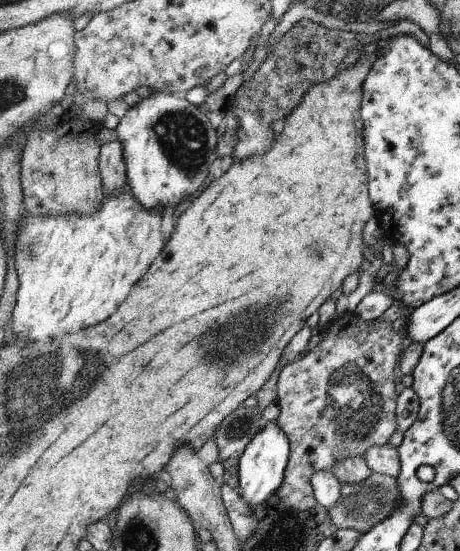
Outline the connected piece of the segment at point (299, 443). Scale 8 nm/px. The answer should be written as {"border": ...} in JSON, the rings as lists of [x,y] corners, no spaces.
{"border":[[[344,313],[341,316],[337,316],[332,320],[329,329],[325,331],[325,338],[323,341],[313,347],[304,357],[296,362],[290,363],[281,369],[277,382],[278,398],[277,402],[280,405],[280,414],[276,423],[283,429],[285,435],[287,435],[290,441],[290,456],[288,459],[287,469],[285,469],[285,477],[283,477],[283,483],[281,487],[275,491],[273,500],[278,504],[281,503],[287,508],[301,511],[313,510],[317,505],[317,499],[313,493],[313,485],[311,485],[311,477],[315,471],[331,471],[333,473],[333,465],[347,459],[347,457],[364,457],[365,451],[369,447],[377,445],[377,447],[383,447],[383,445],[389,444],[391,435],[397,430],[397,411],[395,407],[397,405],[397,393],[395,393],[395,385],[398,382],[398,367],[400,363],[400,357],[405,348],[406,337],[404,331],[397,331],[391,327],[390,321],[379,317],[375,321],[363,321],[359,315],[355,313]]]}

